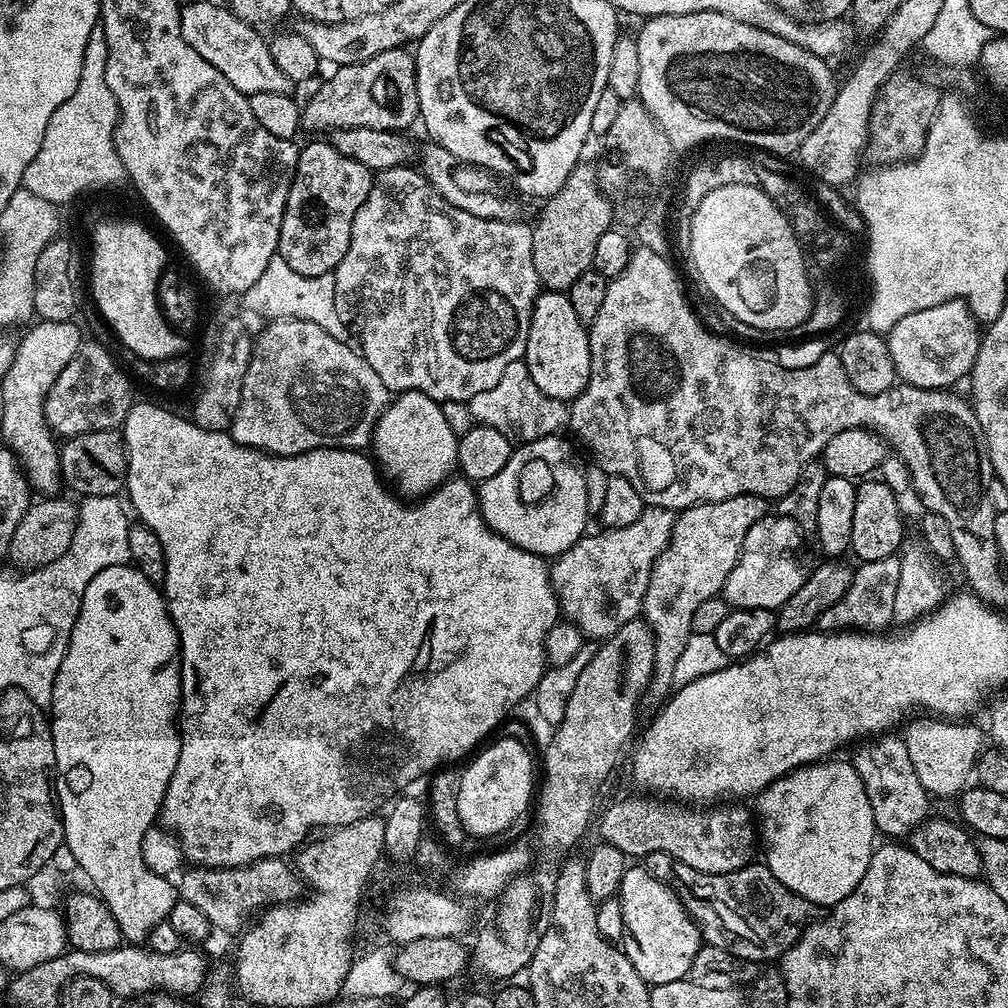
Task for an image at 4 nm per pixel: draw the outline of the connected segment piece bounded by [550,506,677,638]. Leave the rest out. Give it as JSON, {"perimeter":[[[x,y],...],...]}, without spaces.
{"perimeter":[[[648,506],[645,507],[644,513],[638,518],[638,522],[630,522],[630,526],[622,526],[621,528],[610,528],[607,530],[600,530],[600,533],[598,533],[597,536],[592,536],[592,534],[586,534],[578,542],[574,542],[574,546],[570,546],[570,550],[566,550],[561,556],[555,557],[555,559],[551,561],[550,571],[552,573],[552,589],[556,591],[556,600],[558,601],[558,603],[560,603],[561,617],[563,617],[565,621],[568,621],[572,624],[576,624],[577,627],[582,631],[583,635],[588,638],[594,638],[590,636],[600,636],[599,638],[607,638],[609,636],[614,635],[616,631],[622,628],[622,626],[626,626],[626,622],[630,622],[631,620],[637,619],[637,617],[641,615],[644,606],[644,595],[646,594],[646,586],[650,586],[650,578],[652,577],[652,571],[654,570],[654,566],[656,565],[656,560],[666,550],[666,546],[668,545],[668,543],[670,542],[670,538],[672,537],[672,531],[674,530],[674,522],[676,521],[676,517],[677,513],[671,508],[654,508]]]}

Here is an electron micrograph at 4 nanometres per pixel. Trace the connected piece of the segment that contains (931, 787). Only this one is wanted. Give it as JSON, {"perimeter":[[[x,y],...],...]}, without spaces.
{"perimeter":[[[942,718],[924,719],[928,720],[914,721],[902,734],[914,772],[931,797],[957,797],[969,785],[976,761],[987,747],[987,733],[983,727],[980,729],[968,724],[972,722],[946,721]]]}

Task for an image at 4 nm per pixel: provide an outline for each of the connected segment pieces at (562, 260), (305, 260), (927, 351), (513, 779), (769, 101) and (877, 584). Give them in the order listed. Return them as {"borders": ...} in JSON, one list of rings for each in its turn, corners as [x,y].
{"borders":[[[[587,162],[577,164],[576,169],[562,182],[560,189],[552,196],[543,201],[544,209],[540,212],[540,217],[536,220],[536,225],[530,228],[532,243],[530,245],[530,263],[536,271],[536,279],[547,291],[567,292],[570,286],[574,286],[574,281],[582,274],[586,274],[592,268],[594,249],[597,246],[598,238],[606,234],[614,224],[614,213],[612,203],[600,189],[600,183],[596,180],[596,168],[588,165]]],[[[316,138],[313,144],[300,148],[300,157],[296,173],[290,186],[290,194],[286,198],[286,210],[282,214],[282,230],[278,255],[286,262],[286,266],[298,270],[298,274],[321,276],[327,272],[335,273],[338,262],[346,254],[350,246],[350,226],[354,226],[354,214],[366,202],[366,194],[372,189],[372,169],[362,166],[362,162],[354,162],[354,158],[346,158],[346,154],[338,154],[334,146],[324,138]]],[[[947,300],[938,306],[930,306],[926,310],[918,310],[902,318],[886,333],[890,358],[894,358],[896,375],[901,381],[919,388],[951,389],[960,379],[967,377],[974,366],[974,358],[978,358],[982,337],[981,321],[976,319],[967,300]]],[[[495,740],[481,747],[467,761],[468,769],[460,772],[458,818],[462,818],[462,826],[472,838],[506,831],[534,800],[532,756],[527,746],[520,740]]],[[[726,14],[654,16],[641,24],[640,33],[634,36],[638,46],[638,98],[662,126],[673,149],[692,148],[703,140],[737,140],[772,152],[796,154],[818,122],[826,118],[836,98],[838,80],[829,61],[786,42],[786,38],[734,22]]],[[[896,556],[890,558],[878,558],[878,562],[863,562],[853,571],[852,581],[846,590],[846,594],[842,594],[842,598],[838,598],[838,602],[834,602],[834,606],[830,606],[830,610],[823,612],[815,622],[815,627],[821,632],[839,632],[841,630],[851,630],[854,632],[875,632],[883,633],[887,624],[891,625],[894,621],[894,597],[898,591],[898,570],[900,562]]]]}

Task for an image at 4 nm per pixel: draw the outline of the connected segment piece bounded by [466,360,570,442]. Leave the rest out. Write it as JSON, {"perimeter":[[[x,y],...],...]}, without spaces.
{"perimeter":[[[523,360],[510,362],[502,378],[498,378],[498,386],[490,386],[490,390],[482,390],[482,394],[474,394],[474,398],[466,403],[475,423],[490,426],[513,442],[556,438],[563,433],[560,431],[568,428],[569,405],[558,398],[550,398],[550,394],[542,394],[534,378],[530,378],[530,370]]]}

